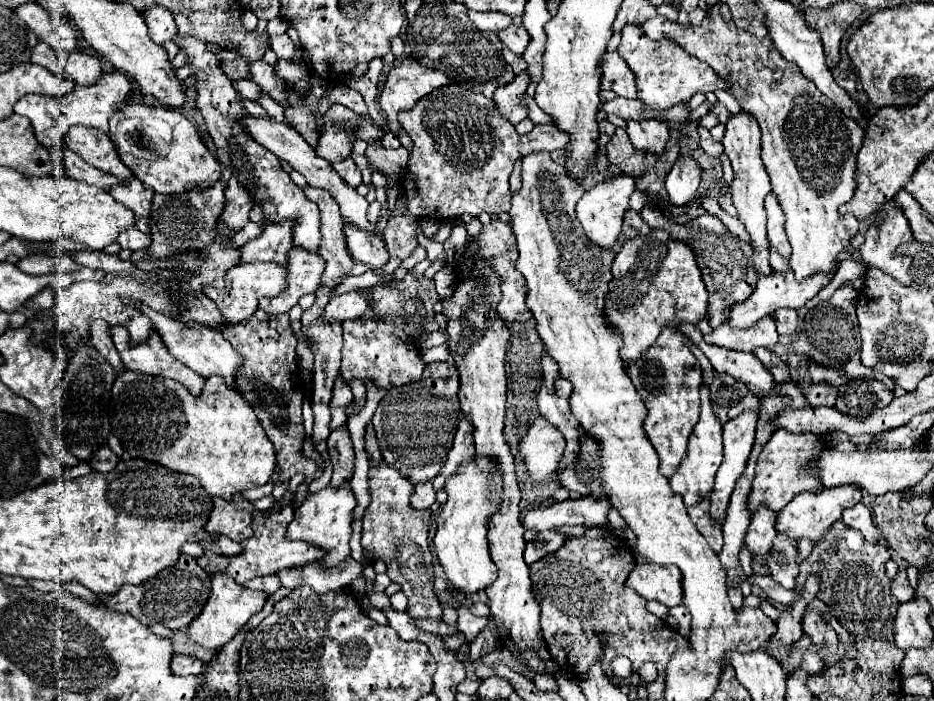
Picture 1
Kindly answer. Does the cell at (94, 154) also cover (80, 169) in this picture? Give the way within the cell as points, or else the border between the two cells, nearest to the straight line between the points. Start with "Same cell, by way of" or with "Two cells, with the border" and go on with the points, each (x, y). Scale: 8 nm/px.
Two cells, with the border (64, 143), (91, 166), (107, 174), (112, 174), (123, 182)

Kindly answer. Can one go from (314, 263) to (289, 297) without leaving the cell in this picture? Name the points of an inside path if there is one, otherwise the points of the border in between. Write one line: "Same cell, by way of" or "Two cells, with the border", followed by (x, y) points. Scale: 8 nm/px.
Same cell, by way of (292, 284)

